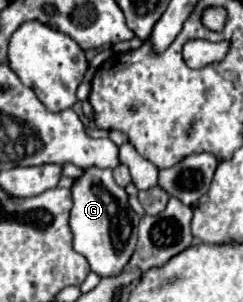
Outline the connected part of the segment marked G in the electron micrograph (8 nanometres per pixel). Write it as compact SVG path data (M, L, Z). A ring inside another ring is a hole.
M84 169L72 183L70 229L74 233L74 249L82 253L90 269L100 277L116 275L128 263L138 241L140 217L128 205L128 193L116 185L112 169Z

